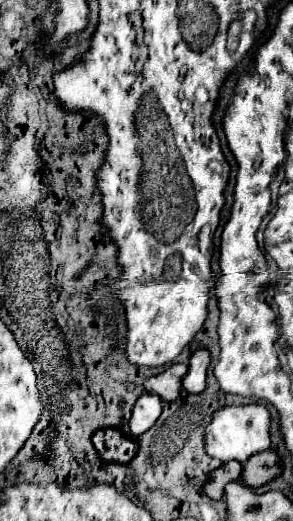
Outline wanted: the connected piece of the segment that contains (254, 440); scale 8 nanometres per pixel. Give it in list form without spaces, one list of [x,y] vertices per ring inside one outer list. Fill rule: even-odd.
[[[240,405],[240,407],[222,407],[214,413],[212,423],[204,431],[206,453],[222,463],[238,461],[244,465],[254,453],[268,451],[272,447],[270,439],[270,411],[264,405]]]

